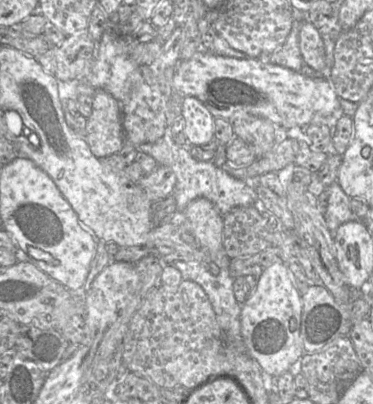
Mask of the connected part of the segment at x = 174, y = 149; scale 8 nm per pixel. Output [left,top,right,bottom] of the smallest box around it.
[135,126,260,216]

